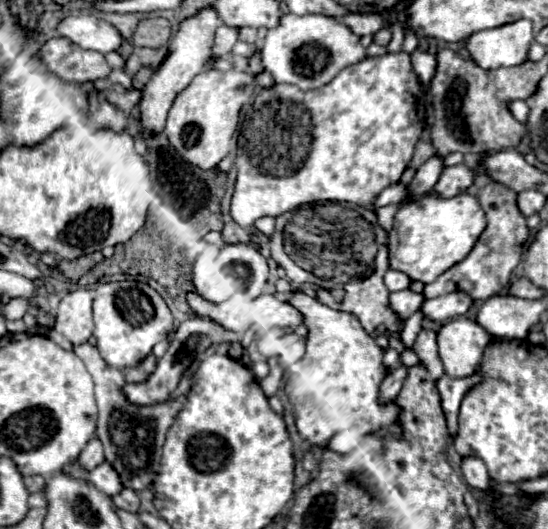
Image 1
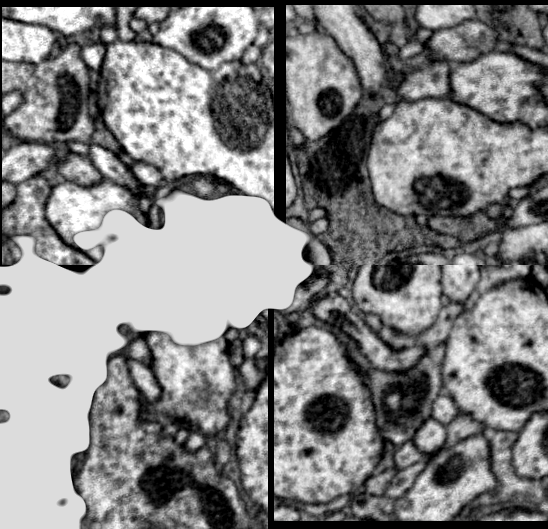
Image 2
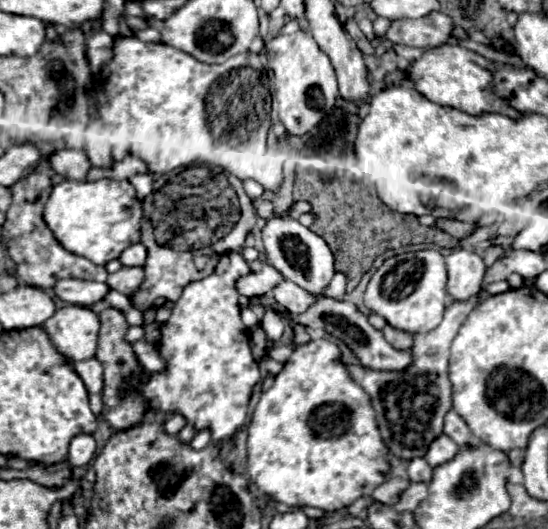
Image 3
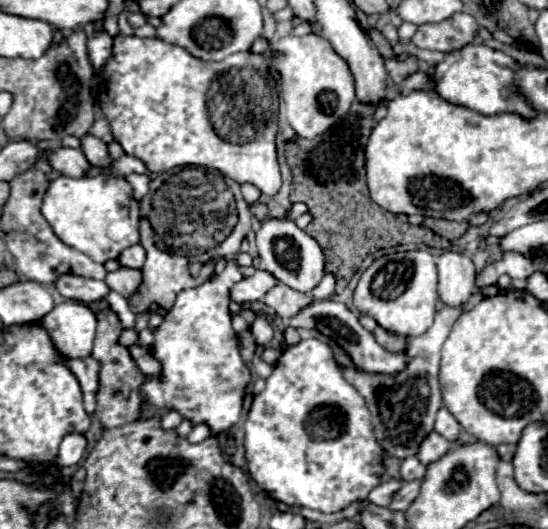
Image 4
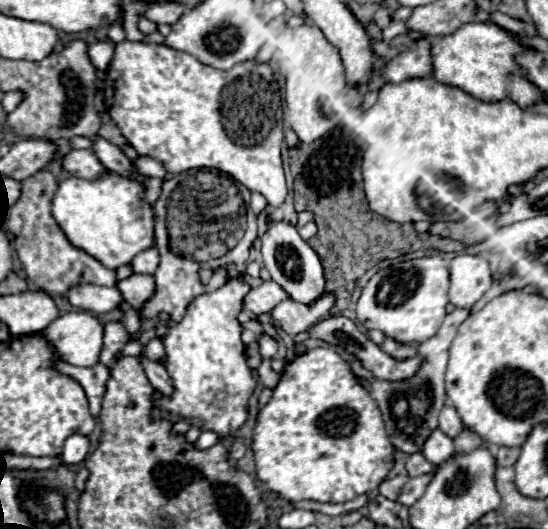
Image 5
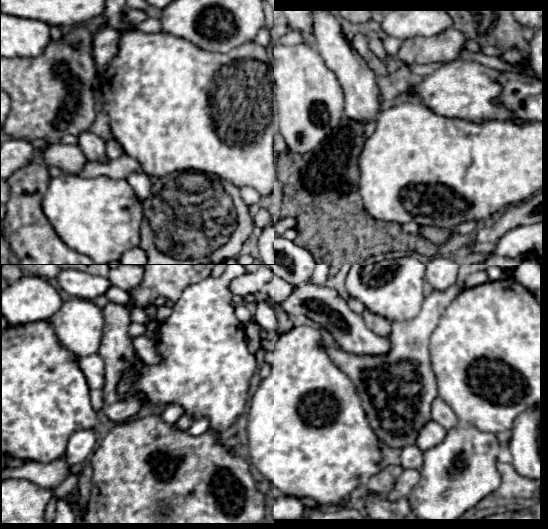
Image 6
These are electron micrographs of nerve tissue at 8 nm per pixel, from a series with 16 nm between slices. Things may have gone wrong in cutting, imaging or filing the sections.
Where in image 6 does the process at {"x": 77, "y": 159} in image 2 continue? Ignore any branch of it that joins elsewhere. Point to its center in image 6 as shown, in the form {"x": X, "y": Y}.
{"x": 69, "y": 158}

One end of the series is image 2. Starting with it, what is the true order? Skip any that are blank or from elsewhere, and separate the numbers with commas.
2, 5, 1, 4, 3, 6

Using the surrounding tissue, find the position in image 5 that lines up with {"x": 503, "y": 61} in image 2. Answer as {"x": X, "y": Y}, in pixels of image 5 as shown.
{"x": 484, "y": 31}

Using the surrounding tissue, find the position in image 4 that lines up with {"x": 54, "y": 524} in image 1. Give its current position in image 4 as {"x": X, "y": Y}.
{"x": 488, "y": 494}

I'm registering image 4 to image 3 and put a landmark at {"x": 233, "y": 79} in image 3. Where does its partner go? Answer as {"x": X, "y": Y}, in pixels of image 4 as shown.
{"x": 234, "y": 77}

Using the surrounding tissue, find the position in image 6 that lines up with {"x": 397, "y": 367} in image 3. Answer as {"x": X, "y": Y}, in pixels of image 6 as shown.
{"x": 379, "y": 354}

